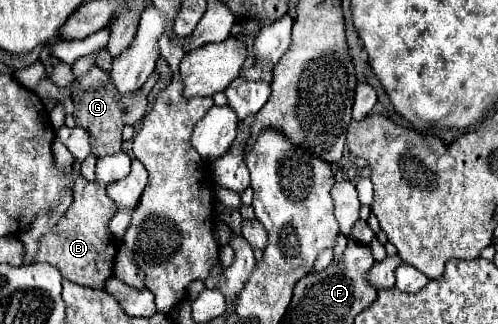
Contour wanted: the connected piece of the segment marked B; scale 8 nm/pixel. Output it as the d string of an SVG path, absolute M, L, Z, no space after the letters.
M79 176L73 182L73 204L57 222L57 228L41 238L35 262L49 262L57 266L63 278L79 286L105 290L107 280L113 276L117 256L117 240L109 230L109 220L115 212L117 206L109 200L105 184L87 182L83 176Z

